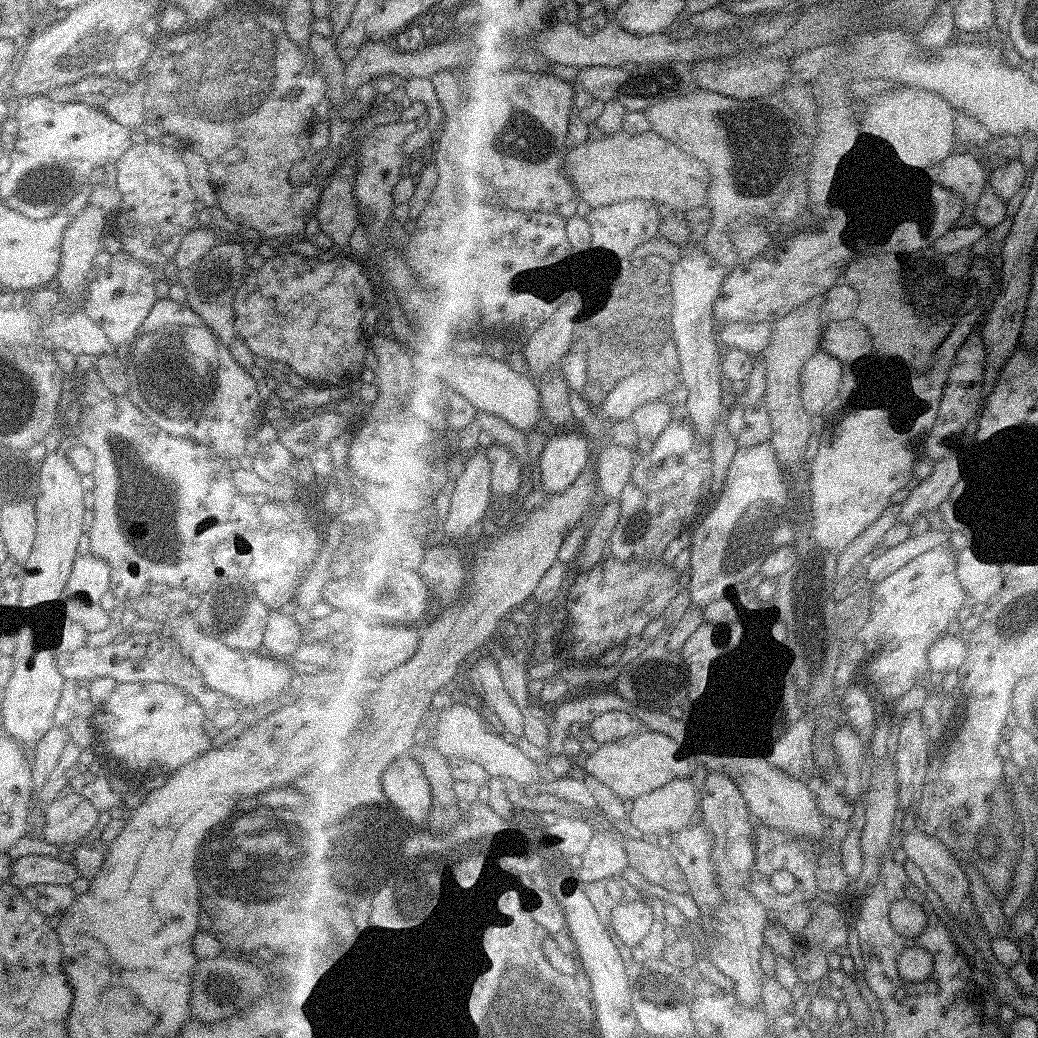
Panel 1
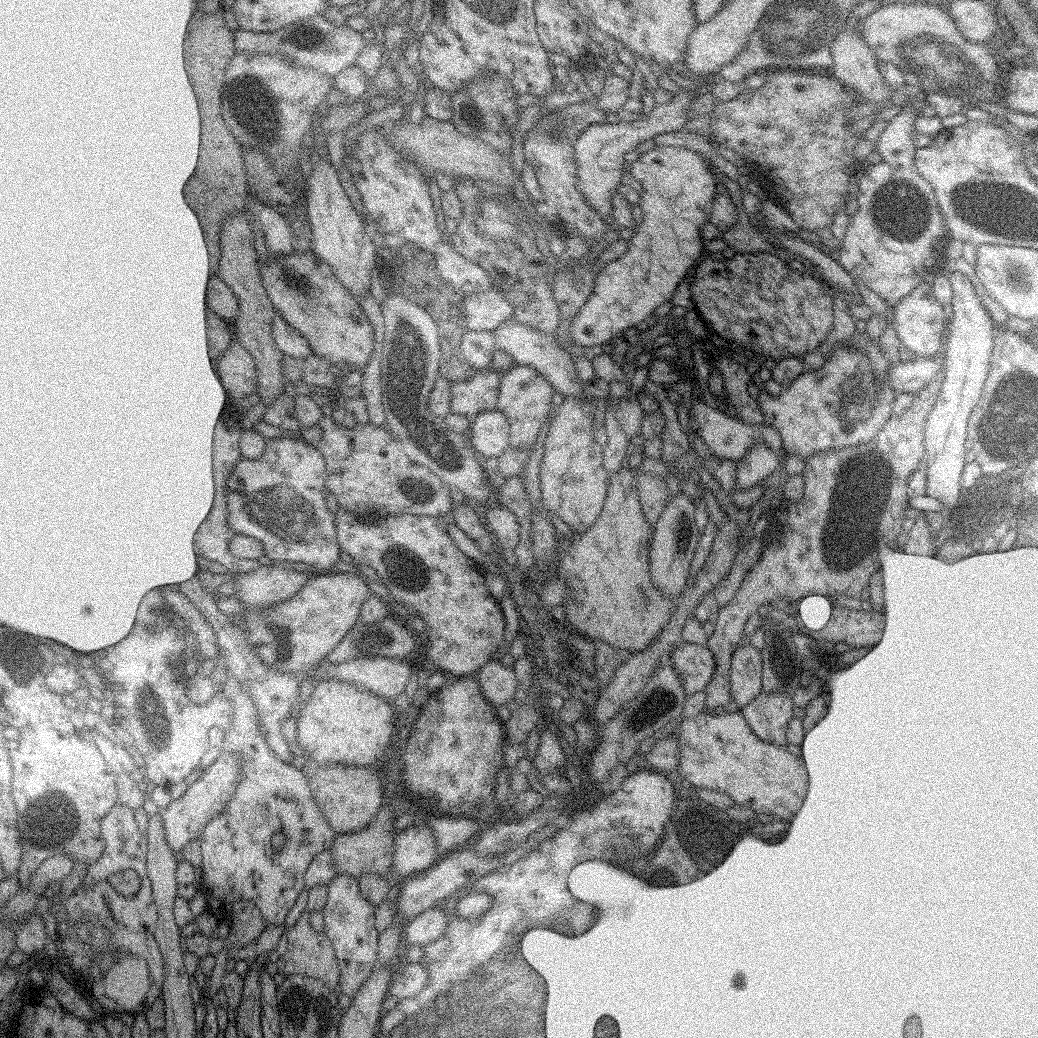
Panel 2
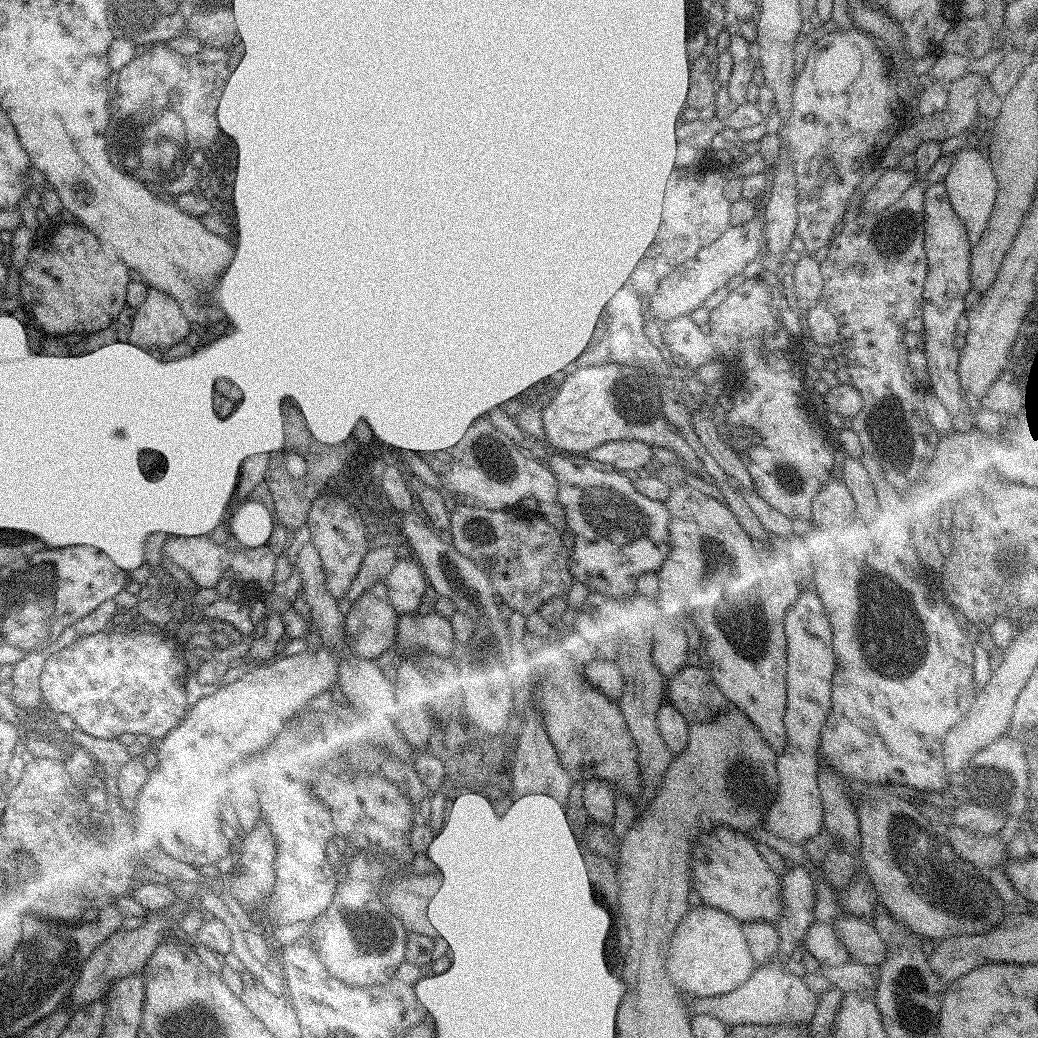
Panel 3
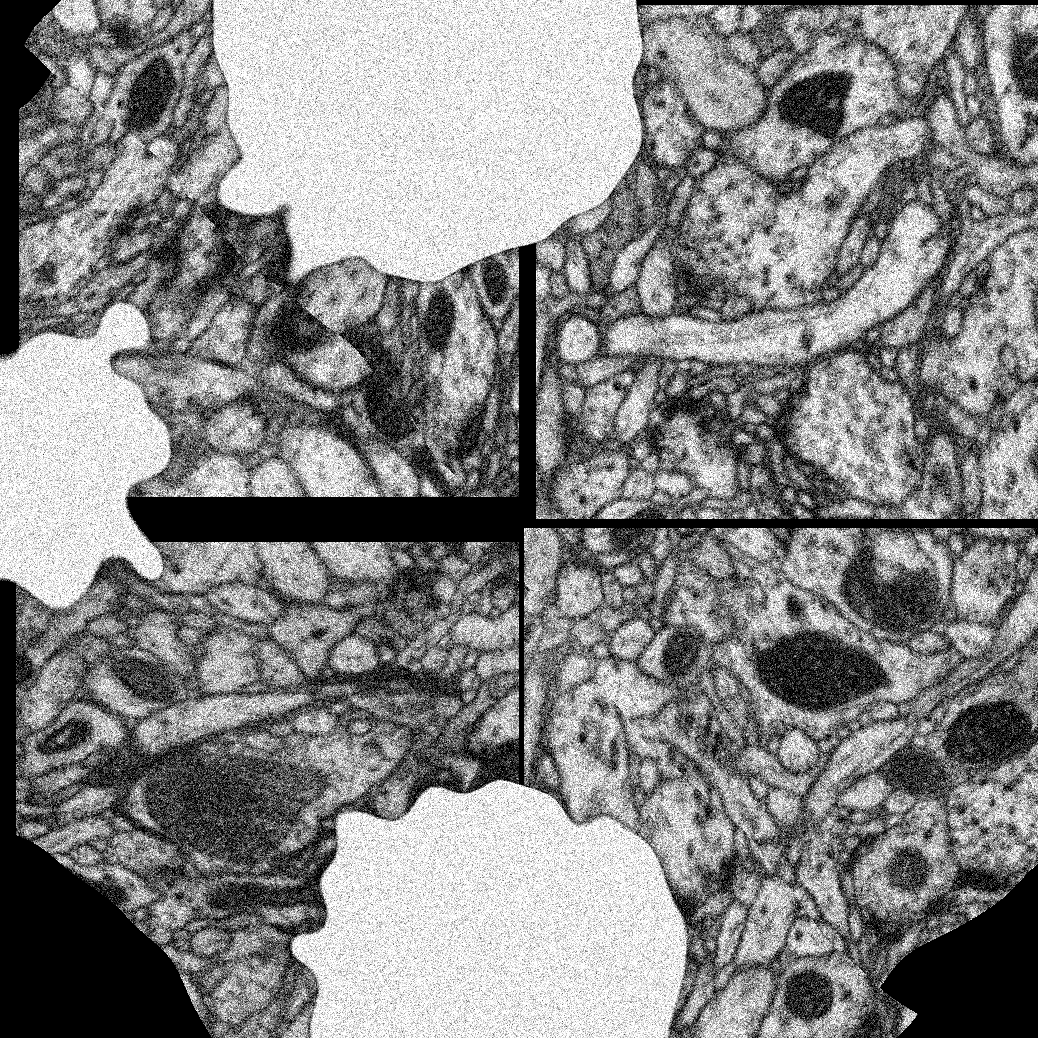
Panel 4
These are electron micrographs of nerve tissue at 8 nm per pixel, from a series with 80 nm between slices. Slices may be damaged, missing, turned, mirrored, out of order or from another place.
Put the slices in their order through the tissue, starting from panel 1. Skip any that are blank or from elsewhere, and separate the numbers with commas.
1, 4, 3, 2

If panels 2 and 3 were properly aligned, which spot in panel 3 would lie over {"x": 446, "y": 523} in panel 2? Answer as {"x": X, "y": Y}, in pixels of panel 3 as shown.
{"x": 448, "y": 500}

